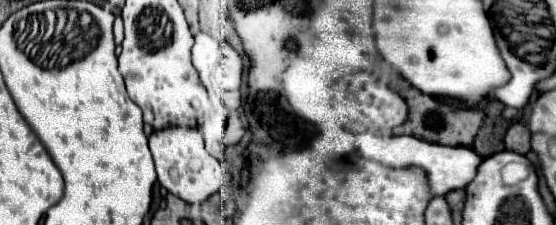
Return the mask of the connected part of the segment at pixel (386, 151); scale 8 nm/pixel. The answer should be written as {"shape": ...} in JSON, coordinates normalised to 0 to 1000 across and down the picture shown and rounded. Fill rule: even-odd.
{"shape":[[[655,596],[655,604],[662,604],[647,649],[647,684],[655,702],[687,720],[694,738],[709,729],[705,747],[723,747],[734,729],[759,738],[770,764],[773,836],[777,836],[781,871],[799,871],[809,844],[838,836],[838,818],[849,809],[849,791],[856,782],[856,756],[867,720],[867,702],[844,649],[817,649],[813,658],[813,649],[763,631],[763,622],[745,613],[745,604],[701,604],[701,613],[673,604],[673,596]]]}

